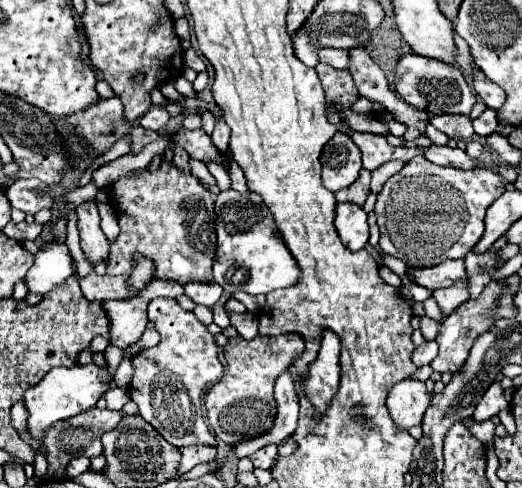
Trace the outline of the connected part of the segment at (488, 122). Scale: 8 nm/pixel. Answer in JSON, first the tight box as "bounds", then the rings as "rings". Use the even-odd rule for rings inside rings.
{"bounds":[473,109,499,135],"rings":[[[485,109],[485,111],[481,113],[481,117],[477,117],[477,119],[473,121],[475,133],[477,133],[477,135],[491,135],[491,133],[495,133],[497,121],[499,121],[499,119],[497,119],[497,111]]]}

